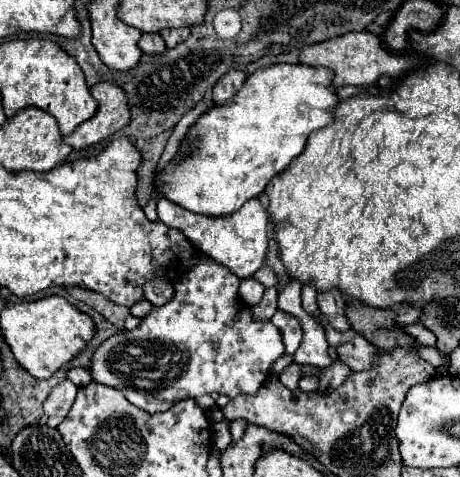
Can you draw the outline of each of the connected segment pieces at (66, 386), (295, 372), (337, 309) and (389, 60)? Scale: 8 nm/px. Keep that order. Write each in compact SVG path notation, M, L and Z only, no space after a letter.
M64 379L60 385L56 385L50 391L48 399L44 401L44 413L48 417L48 421L46 421L48 427L58 427L66 419L72 403L76 399L76 393L78 393L78 387L70 379Z
M290 363L290 365L282 371L282 375L280 375L282 385L286 385L291 391L298 388L300 381L300 367L302 367L302 365L298 365L298 363Z
M328 289L328 291L322 291L318 293L316 297L318 301L318 307L320 311L330 319L330 323L334 325L334 329L338 331L348 331L350 325L348 325L348 319L344 315L344 299L342 299L342 293L338 289Z
M352 31L348 35L340 35L336 39L328 39L324 43L316 43L316 47L304 47L300 53L300 63L312 65L312 67L326 67L334 71L332 83L334 87L340 85L374 85L380 75L390 75L398 79L404 75L408 69L416 67L420 61L412 59L408 55L396 55L384 47L380 37L368 33L368 31Z

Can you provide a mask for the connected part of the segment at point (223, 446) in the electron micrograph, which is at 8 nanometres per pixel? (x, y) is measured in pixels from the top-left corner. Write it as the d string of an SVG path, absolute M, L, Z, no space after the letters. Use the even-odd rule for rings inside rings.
M224 420L215 423L212 427L212 430L212 443L215 444L213 447L220 450L221 452L225 451L232 441L229 431L229 422Z

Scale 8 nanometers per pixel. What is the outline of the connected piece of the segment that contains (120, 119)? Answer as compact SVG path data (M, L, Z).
M102 81L92 85L90 91L100 107L92 119L84 121L80 127L76 127L72 135L64 137L64 141L72 145L72 149L86 149L88 145L94 145L100 139L114 135L130 123L128 97L124 95L124 89L120 89L120 85Z

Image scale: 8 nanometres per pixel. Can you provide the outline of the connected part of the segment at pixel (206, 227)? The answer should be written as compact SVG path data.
M164 197L158 199L158 215L168 227L174 227L184 233L184 237L196 247L196 251L216 259L228 267L236 277L252 277L266 259L268 253L268 215L258 197L248 200L238 211L228 217L208 217L196 215Z

